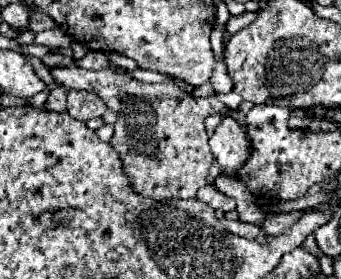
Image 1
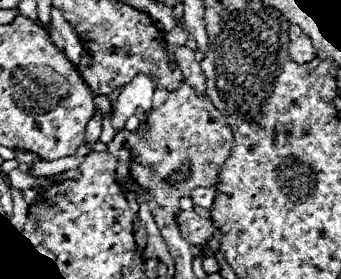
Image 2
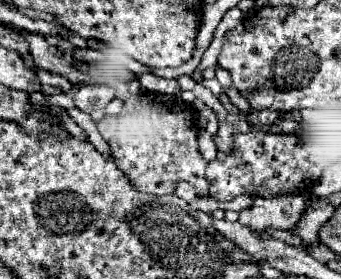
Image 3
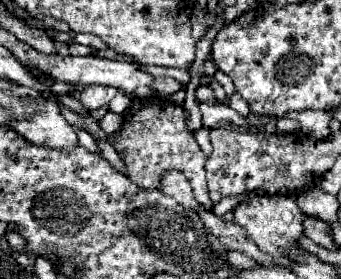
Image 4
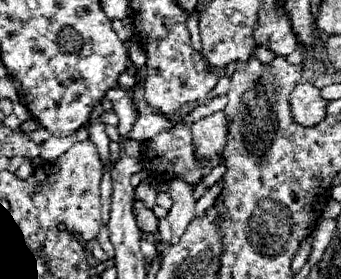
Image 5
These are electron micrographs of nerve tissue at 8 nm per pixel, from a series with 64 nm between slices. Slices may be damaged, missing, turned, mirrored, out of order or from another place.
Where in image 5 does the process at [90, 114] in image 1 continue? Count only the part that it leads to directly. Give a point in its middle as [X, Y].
[148, 222]

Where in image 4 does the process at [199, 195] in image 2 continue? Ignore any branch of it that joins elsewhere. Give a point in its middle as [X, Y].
[111, 121]

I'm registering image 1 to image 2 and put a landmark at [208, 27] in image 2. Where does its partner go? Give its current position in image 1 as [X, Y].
[235, 239]

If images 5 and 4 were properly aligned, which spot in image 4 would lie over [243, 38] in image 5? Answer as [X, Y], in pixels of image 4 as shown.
[248, 238]

